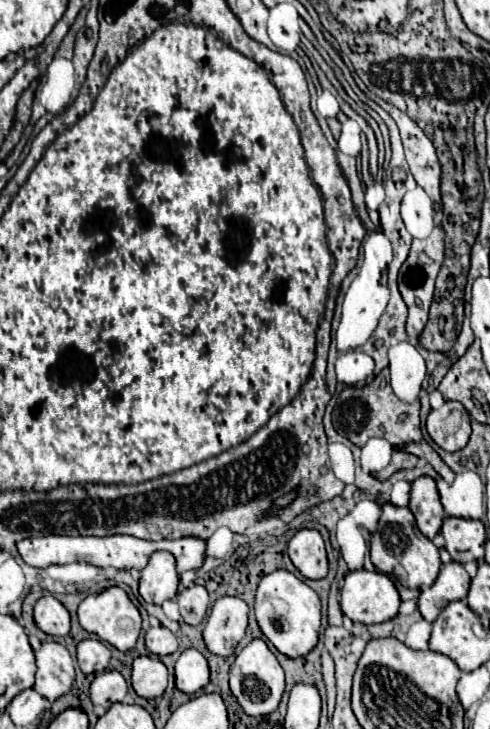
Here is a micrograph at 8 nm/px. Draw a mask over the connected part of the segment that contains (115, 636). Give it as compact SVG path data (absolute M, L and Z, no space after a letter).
M110 586L100 594L90 594L82 600L82 604L78 606L78 620L80 626L90 632L96 634L100 640L106 640L108 644L112 644L118 650L132 650L136 646L140 628L142 628L142 616L138 612L138 608L132 604L132 600L128 598L128 594L118 588L118 586Z

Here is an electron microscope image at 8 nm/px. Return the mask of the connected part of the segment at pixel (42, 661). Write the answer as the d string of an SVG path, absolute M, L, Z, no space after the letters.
M44 642L36 650L36 684L34 690L54 702L66 694L74 682L74 662L70 652L58 642Z

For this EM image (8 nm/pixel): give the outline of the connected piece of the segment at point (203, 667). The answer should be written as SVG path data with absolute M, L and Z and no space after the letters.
M188 648L176 660L176 688L180 688L182 692L198 692L208 684L208 676L208 662L198 650Z

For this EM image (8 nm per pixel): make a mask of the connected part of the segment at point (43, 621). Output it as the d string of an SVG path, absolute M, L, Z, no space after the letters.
M46 594L36 602L34 622L50 636L66 636L70 632L70 614L52 594Z

